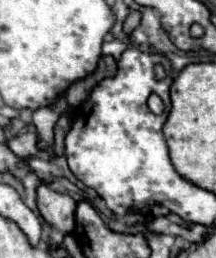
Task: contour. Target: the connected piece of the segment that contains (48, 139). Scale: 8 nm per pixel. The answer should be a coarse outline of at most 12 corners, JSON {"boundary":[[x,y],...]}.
{"boundary":[[60,97],[52,107],[34,111],[38,147],[50,147],[52,129],[68,103]]}

